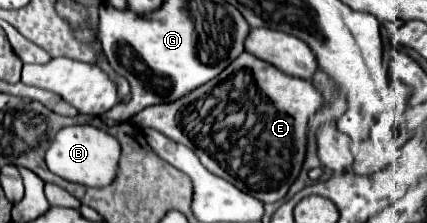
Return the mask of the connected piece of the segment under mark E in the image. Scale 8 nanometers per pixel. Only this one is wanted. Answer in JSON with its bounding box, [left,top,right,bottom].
[131,52,321,202]

